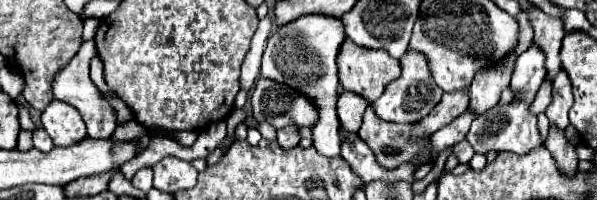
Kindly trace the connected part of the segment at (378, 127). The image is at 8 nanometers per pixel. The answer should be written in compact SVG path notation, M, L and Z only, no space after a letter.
M369 103L365 109L363 125L359 129L359 137L373 149L377 161L385 169L393 169L413 159L417 153L425 153L427 139L415 145L407 145L409 131L411 125L381 121L377 115L373 115L373 103Z

